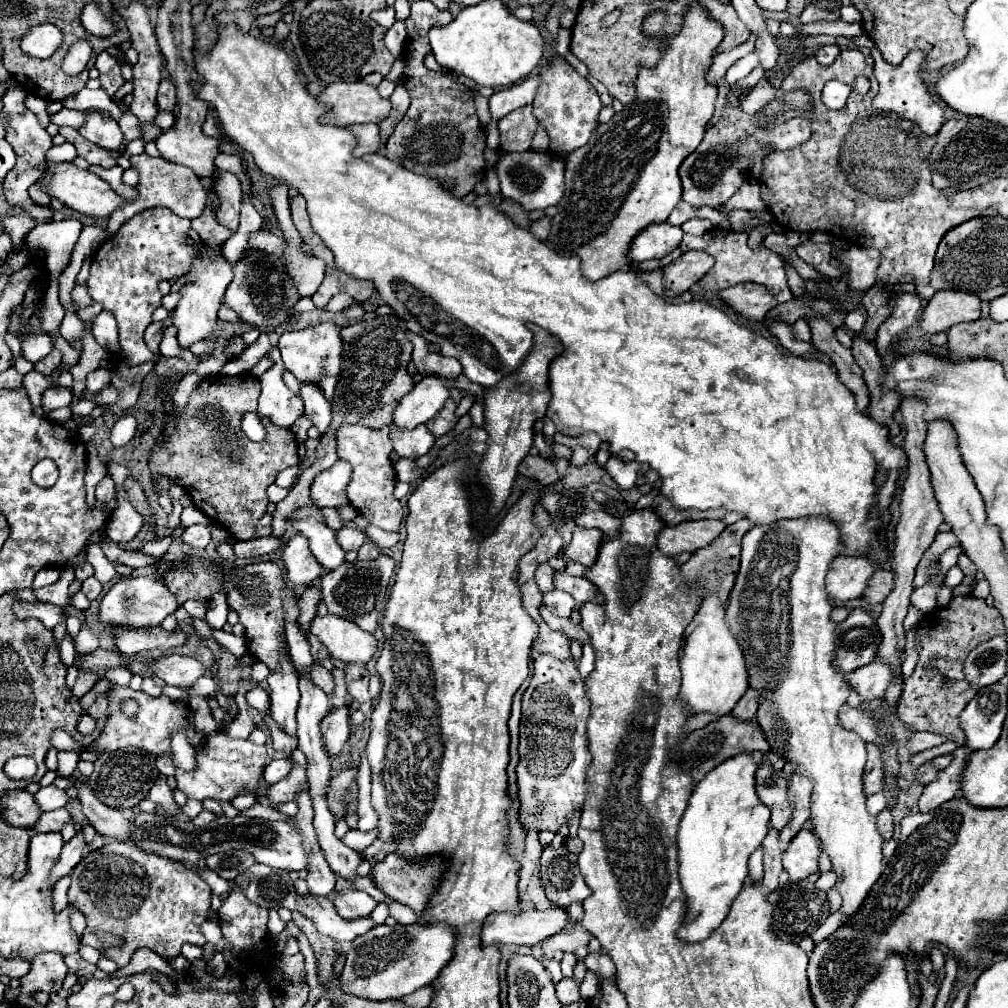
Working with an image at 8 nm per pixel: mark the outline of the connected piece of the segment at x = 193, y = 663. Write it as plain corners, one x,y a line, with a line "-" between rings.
173,653
173,655
157,657
155,665
151,665
149,671
159,679
163,679
167,685
189,689
205,673
205,667
193,657

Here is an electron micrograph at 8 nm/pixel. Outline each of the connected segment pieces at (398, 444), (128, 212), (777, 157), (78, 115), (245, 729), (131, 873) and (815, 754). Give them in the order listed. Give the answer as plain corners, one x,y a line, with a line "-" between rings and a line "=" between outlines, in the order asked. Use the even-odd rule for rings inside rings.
419,425
413,431
393,427
391,441
393,441
393,449
397,451
399,457
417,459
417,457
429,453
429,449
435,443
435,435
425,425
=
137,155
133,157
131,161
133,169
137,169
139,173
139,183
135,187
137,191
137,197
133,201
127,201
127,205
123,205
123,209
117,209
111,217
109,217
109,223
107,223
107,229
111,233
117,233
117,229
129,221
133,215
141,213
143,209
149,209
149,207
157,207
157,205
163,205
163,207
169,207
175,215
183,215
187,219
193,219
197,215
203,213
205,209
205,201
207,201
207,191
205,191
205,183
187,167
183,165
177,165
177,163
171,163
171,161
163,161
163,159
155,159
155,157
149,157
149,155
=
845,49
839,53
833,65
823,67
815,61
815,57
805,57
799,65
791,69
791,73
783,79
781,87
777,89
775,99
771,101
771,113
779,111
779,101
781,97
795,89
795,87
805,87
811,91
815,109
807,113
799,113
801,117
811,117
811,137
803,143
797,145
795,149
771,153
763,161
763,175
761,175
761,197
775,217
775,221
797,233
815,233
815,231
825,231
837,239
843,239
851,245
861,245
861,247
875,247
881,253
879,269
877,269
877,283
897,283
901,275
909,273
915,277
915,285
927,285
929,283
929,273
933,269
937,245
943,239
943,235
973,219
982,216
983,211
976,209
956,209
951,211
947,207
947,191
939,191
931,185
931,171
929,171
929,151
935,145
935,137
923,135
913,123
903,121
903,119
889,119
877,111
871,109
871,101
879,91
879,83
873,75
873,67
865,63
865,55
859,49
-
857,75
865,75
871,81
871,91
865,97
851,95
847,99
847,105
841,111
827,109
821,103
821,89
829,79
837,79
841,83
851,85
=
61,109
59,113
51,115
51,123
57,125
57,127
73,127
73,129
79,129
79,125
83,125
85,121
85,113
83,111
73,111
73,109
=
249,679
240,681
238,692
235,696
235,701
239,709
238,717
223,729
228,735
233,738
247,739
250,733
256,728
249,715
249,705
246,702
246,694
249,691
=
111,841
99,851
89,853
73,869
69,901
87,919
83,943
99,947
99,931
125,939
121,947
107,951
107,957
119,967
125,967
139,947
147,947
165,961
171,961
181,953
183,943
207,943
199,933
199,925
207,921
211,907
209,885
181,861
143,853
131,843
=
823,517
775,521
771,525
753,527
743,537
741,569
729,597
725,621
745,653
749,687
759,689
761,693
757,723
763,729
771,751
779,753
785,761
795,765
795,771
813,783
811,825
815,837
821,841
821,849
827,853
833,871
837,873
835,887
843,897
841,923
847,923
849,917
857,913
863,899
867,899
867,893
883,873
881,845
885,839
877,833
875,817
871,817
865,807
861,781
867,761
865,741
857,733
843,729
837,719
837,711
841,705
845,705
851,689
845,677
831,665
837,623
829,619
833,605
825,591
825,573
829,569
829,563
839,555
839,549
843,549
839,529
835,523

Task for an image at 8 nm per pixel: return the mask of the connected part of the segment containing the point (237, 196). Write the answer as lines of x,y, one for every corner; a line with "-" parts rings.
219,171
213,189
219,199
219,209
215,211
217,221
229,229
237,229
239,227
239,207
243,201
239,179
227,171

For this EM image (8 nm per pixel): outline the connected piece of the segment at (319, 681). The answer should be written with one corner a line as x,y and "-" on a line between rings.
313,665
311,669
311,679
315,685
319,685
327,695
331,695
331,691
335,689
335,683
333,683
333,677
331,677
331,671
319,667
319,665

